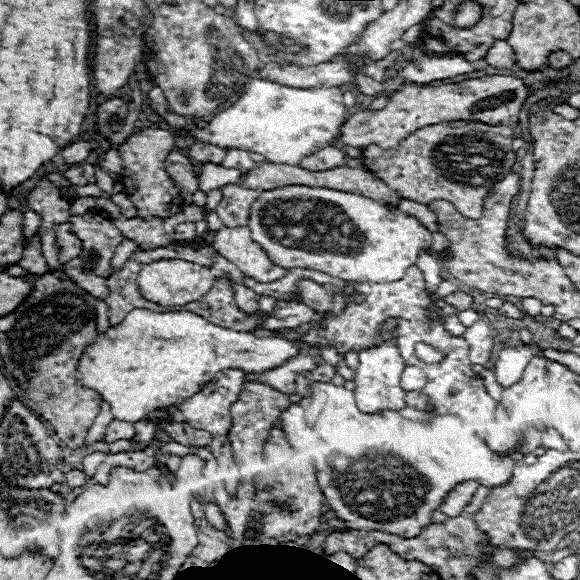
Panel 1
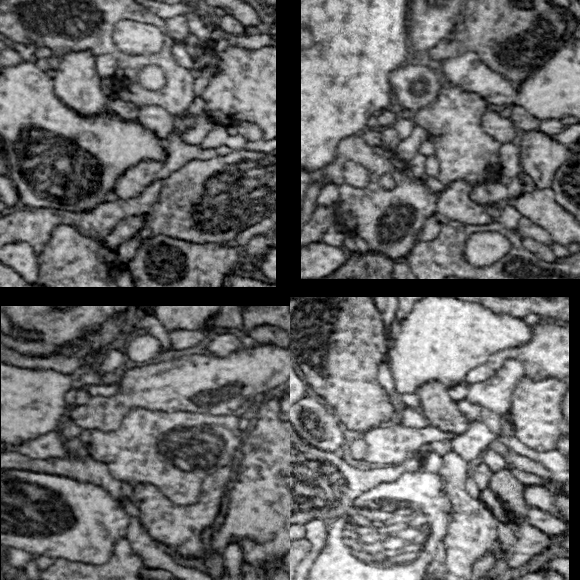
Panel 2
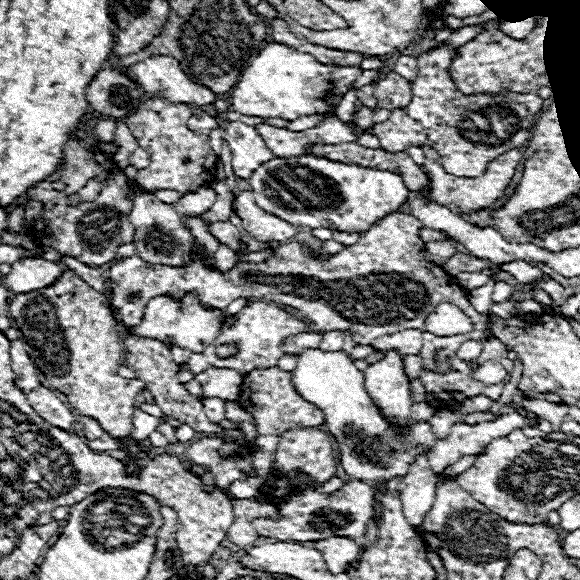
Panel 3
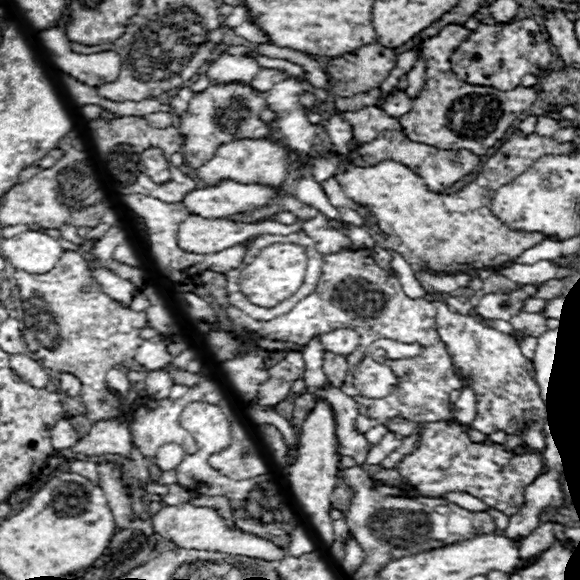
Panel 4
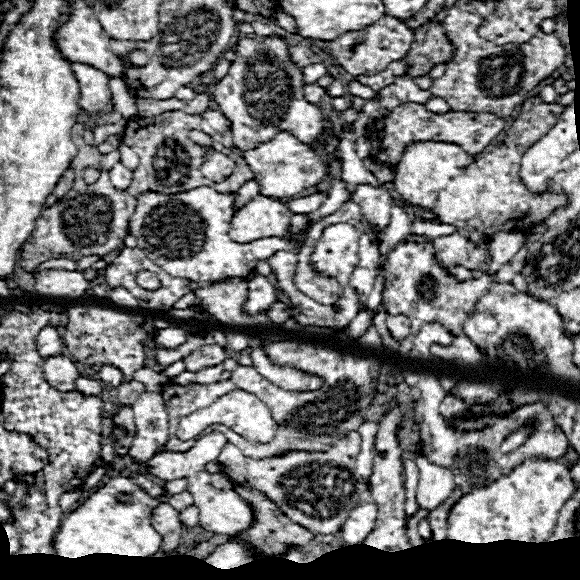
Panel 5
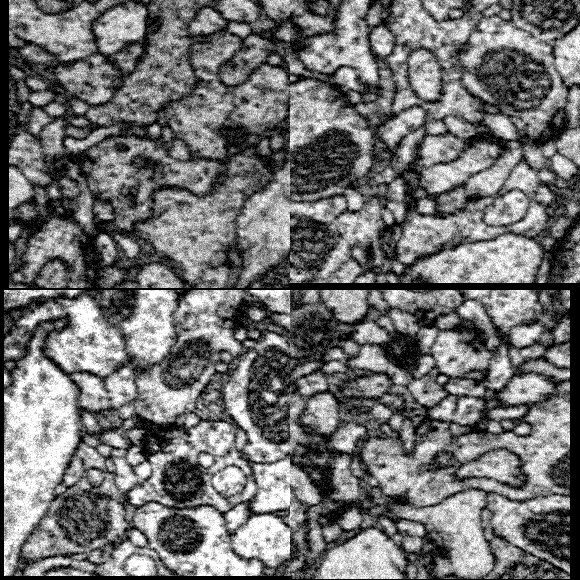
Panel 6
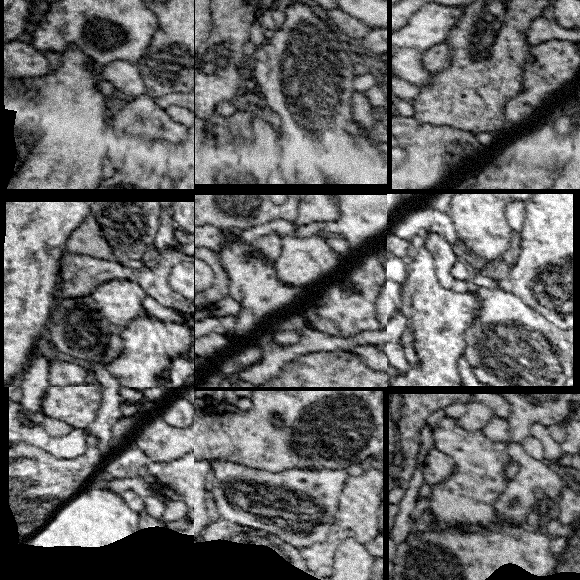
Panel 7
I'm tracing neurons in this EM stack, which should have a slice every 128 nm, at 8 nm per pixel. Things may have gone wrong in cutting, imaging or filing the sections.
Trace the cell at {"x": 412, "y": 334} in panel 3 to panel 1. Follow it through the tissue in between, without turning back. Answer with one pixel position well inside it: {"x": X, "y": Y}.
{"x": 413, "y": 378}

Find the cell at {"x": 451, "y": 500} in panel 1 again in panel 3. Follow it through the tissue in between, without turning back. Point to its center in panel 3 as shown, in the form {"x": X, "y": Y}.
{"x": 464, "y": 440}

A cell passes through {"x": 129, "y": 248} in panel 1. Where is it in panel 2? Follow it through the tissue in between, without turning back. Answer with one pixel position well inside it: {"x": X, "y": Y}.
{"x": 430, "y": 231}

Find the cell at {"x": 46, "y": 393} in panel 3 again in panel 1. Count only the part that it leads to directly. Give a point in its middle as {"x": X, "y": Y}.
{"x": 25, "y": 453}

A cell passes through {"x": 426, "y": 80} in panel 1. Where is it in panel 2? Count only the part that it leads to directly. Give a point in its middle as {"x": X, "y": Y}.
{"x": 143, "y": 349}

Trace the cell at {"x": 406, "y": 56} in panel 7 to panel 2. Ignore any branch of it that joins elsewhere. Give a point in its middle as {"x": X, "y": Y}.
{"x": 194, "y": 384}

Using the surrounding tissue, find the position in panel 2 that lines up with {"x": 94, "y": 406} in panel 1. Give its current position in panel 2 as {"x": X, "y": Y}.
{"x": 379, "y": 383}

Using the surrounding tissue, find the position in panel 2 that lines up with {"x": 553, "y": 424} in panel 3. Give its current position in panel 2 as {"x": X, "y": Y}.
{"x": 237, "y": 147}

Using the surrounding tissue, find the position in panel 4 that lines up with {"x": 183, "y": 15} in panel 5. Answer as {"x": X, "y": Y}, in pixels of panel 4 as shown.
{"x": 150, "y": 31}

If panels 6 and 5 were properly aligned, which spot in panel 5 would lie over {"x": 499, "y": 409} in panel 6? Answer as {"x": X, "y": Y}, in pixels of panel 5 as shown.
{"x": 229, "y": 357}

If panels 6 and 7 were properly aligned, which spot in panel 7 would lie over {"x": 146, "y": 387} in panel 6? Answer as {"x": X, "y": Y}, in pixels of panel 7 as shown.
{"x": 186, "y": 76}

